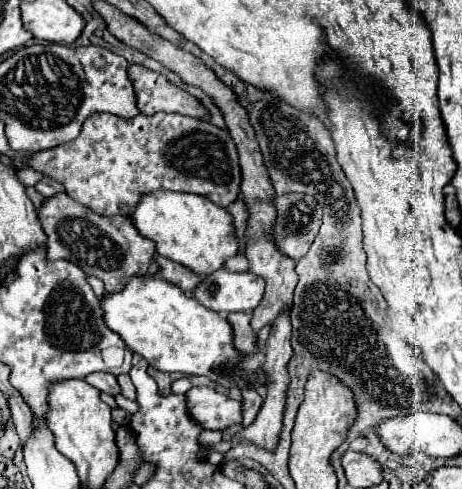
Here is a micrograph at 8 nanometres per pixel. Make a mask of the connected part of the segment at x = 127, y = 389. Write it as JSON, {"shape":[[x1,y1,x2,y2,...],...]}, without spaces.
{"shape":[[122,374,117,377,120,386,121,394,130,400,136,399,136,389,128,374]]}

